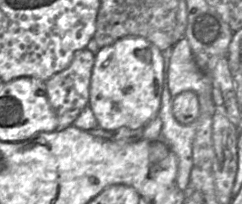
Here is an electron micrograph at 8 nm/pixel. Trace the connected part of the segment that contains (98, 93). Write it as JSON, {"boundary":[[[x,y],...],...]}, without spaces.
{"boundary":[[[128,36],[100,48],[95,54],[89,95],[99,128],[111,132],[120,128],[143,129],[159,113],[163,69],[162,51],[144,37]]]}

